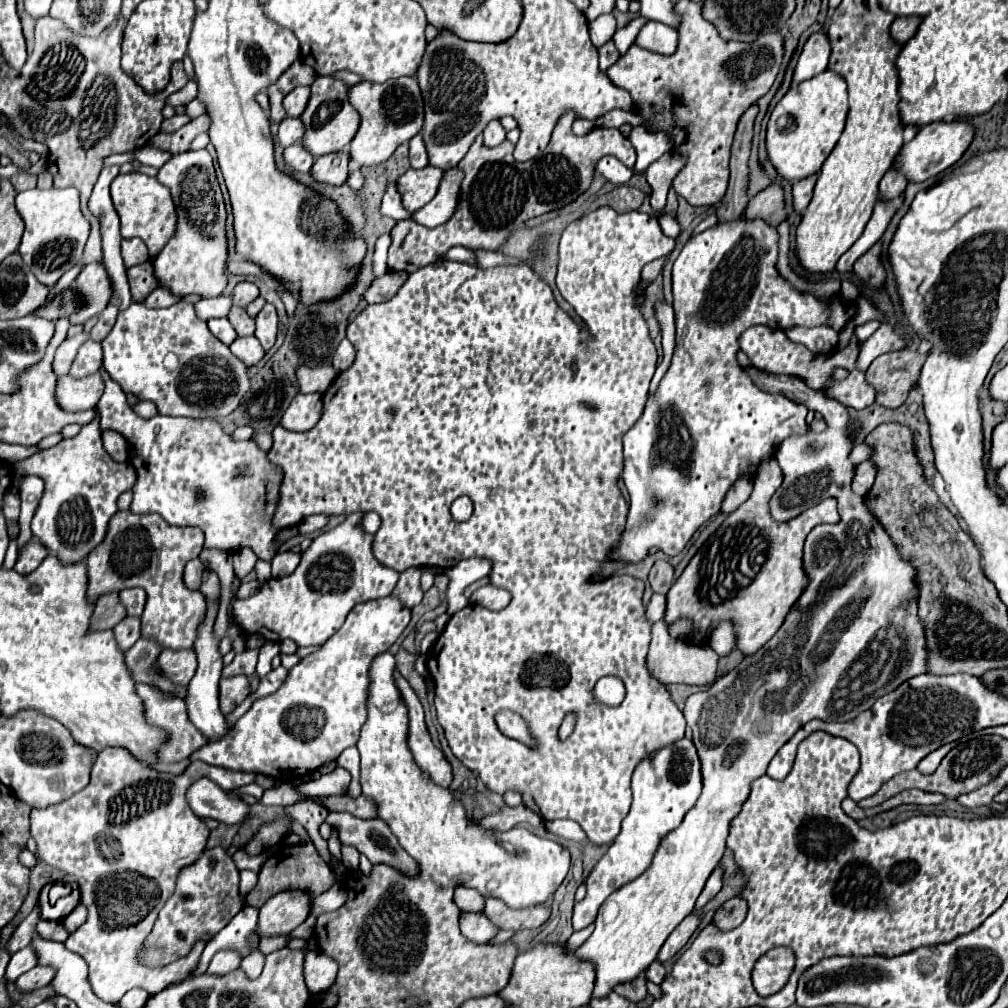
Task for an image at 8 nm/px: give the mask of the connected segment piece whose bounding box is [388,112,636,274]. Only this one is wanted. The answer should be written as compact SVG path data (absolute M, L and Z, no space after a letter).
M564 114L556 124L544 154L528 162L516 162L512 152L506 154L506 150L514 150L514 144L506 146L508 140L496 148L488 148L482 144L482 136L478 136L458 164L458 168L464 172L464 180L454 216L436 228L410 224L410 220L396 222L390 232L392 244L388 250L388 268L398 272L404 270L408 274L416 272L418 268L436 262L448 248L458 244L472 250L496 250L510 230L528 218L562 208L578 194L588 190L594 176L594 164L602 156L614 154L622 164L634 166L636 150L618 128L594 128L586 136L574 136L570 130L572 122L574 114Z

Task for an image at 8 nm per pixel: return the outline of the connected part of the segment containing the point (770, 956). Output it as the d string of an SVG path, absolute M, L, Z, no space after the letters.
M773 948L761 956L754 966L752 982L756 984L756 992L772 994L782 988L782 984L788 980L792 968L795 966L795 956L791 948Z

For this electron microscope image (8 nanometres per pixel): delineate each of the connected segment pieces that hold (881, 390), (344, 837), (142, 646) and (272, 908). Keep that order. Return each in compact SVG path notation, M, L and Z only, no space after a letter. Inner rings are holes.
M904 348L878 356L866 370L866 382L876 390L876 404L898 408L916 384L926 354Z
M330 812L326 822L338 830L340 844L354 846L372 864L384 862L410 876L416 874L416 862L400 846L396 848L396 836L380 818L362 820L348 812Z
M138 640L124 656L126 656L126 668L132 676L132 680L136 682L144 682L144 684L156 684L158 688L162 688L164 692L174 692L176 696L184 698L184 688L174 686L170 680L156 676L152 672L152 664L156 660L156 656L160 654L160 650L156 648L156 644L152 644L152 640Z
M284 890L272 896L258 914L256 934L266 936L286 936L296 926L300 926L310 912L310 898L300 890Z

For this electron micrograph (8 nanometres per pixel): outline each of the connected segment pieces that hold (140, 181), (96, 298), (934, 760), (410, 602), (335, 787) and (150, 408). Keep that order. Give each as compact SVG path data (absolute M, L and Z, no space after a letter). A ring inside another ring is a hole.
M128 172L118 174L110 186L114 208L120 216L120 232L124 238L142 238L144 244L150 250L150 256L156 258L156 252L170 240L174 228L176 228L176 210L172 204L172 196L168 188L164 188L156 178L140 174L140 172Z
M102 264L84 266L76 278L76 286L72 288L72 292L80 300L80 308L76 308L74 314L68 316L70 324L84 324L88 318L98 316L112 296L104 266Z
M946 744L946 746L940 746L936 752L930 752L924 760L920 760L918 770L920 770L922 774L932 774L932 772L938 768L940 760L942 760L950 750L952 750L952 744Z
M412 566L402 572L402 578L398 580L392 596L396 596L406 608L414 608L416 604L422 602L422 596L424 592L420 590L420 576L424 574L426 570L433 571L433 568L423 568L420 566Z
M336 766L334 772L324 774L320 780L308 780L302 784L288 782L292 788L298 790L298 794L306 796L332 796L332 794L346 794L350 784L350 772Z
M138 402L136 406L134 406L134 412L138 414L138 416L142 416L142 418L150 418L150 416L156 416L158 414L158 410L156 410L156 404L152 404L152 402Z

